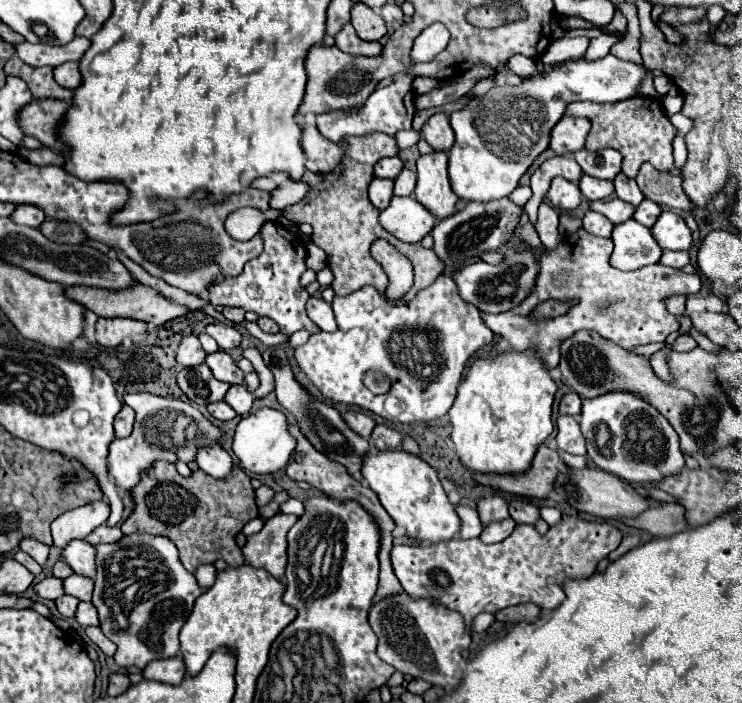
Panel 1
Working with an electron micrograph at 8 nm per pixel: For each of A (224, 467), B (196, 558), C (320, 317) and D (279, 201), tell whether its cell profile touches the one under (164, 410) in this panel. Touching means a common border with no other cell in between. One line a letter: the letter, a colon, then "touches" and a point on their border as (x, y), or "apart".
A: touches (195, 452)
B: touches (148, 467)
C: apart
D: apart

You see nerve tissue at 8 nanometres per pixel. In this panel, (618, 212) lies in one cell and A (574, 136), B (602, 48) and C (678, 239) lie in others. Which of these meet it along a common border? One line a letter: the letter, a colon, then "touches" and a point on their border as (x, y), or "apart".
A: apart
B: apart
C: apart

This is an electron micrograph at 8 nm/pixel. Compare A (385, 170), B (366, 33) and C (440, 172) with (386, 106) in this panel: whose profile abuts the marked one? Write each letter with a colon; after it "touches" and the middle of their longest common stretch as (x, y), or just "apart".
A: apart
B: apart
C: apart

